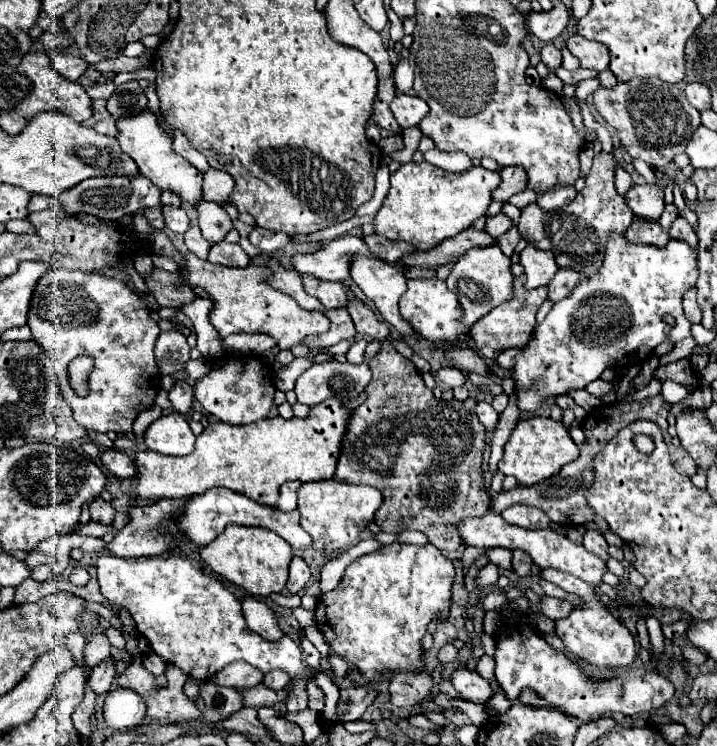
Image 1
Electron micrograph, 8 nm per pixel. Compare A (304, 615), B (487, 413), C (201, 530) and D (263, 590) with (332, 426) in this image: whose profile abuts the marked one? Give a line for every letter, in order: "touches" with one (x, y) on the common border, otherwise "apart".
A: apart
B: apart
C: touches (233, 491)
D: apart

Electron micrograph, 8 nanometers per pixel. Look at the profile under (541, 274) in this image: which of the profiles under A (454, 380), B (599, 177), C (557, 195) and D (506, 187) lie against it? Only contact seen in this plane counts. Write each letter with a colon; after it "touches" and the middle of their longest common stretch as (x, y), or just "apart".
A: apart
B: touches (546, 249)
C: apart
D: apart

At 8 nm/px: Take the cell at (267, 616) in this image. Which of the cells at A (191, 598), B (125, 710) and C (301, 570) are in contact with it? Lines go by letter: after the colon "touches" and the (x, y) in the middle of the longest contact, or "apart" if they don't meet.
A: touches (255, 631)
B: apart
C: apart

